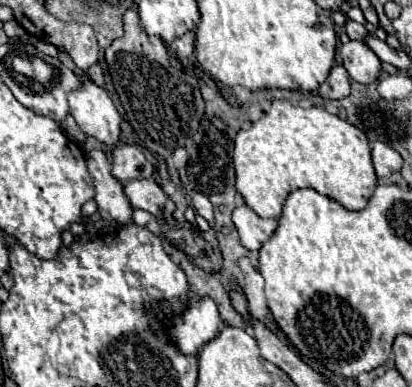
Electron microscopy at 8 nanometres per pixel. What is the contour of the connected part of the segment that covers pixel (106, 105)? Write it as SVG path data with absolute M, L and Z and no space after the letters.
M87 73L81 75L81 89L69 93L69 107L85 135L95 137L109 147L119 143L121 117L108 92L95 85Z

